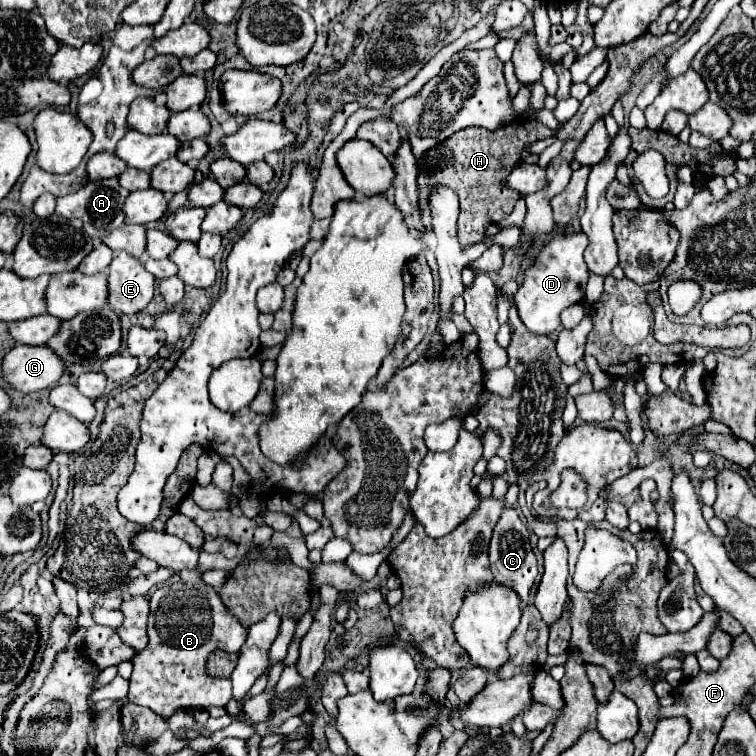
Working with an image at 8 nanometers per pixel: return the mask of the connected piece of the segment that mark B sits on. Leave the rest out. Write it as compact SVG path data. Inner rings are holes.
M204 581L194 583L174 583L164 585L156 589L150 597L150 619L148 619L148 645L142 653L136 653L132 659L134 671L130 677L130 693L128 701L148 707L158 715L170 717L178 709L208 709L212 705L226 707L226 703L232 699L232 681L230 679L218 679L208 677L206 673L206 659L212 651L226 649L226 651L238 651L246 639L246 629L242 623L224 607L220 595L214 591L214 587L206 585Z

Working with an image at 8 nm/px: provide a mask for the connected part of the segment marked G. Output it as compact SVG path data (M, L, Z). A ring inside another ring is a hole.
M18 343L4 355L2 371L12 387L22 393L32 393L54 387L64 373L64 363L48 351L48 345L24 347Z

